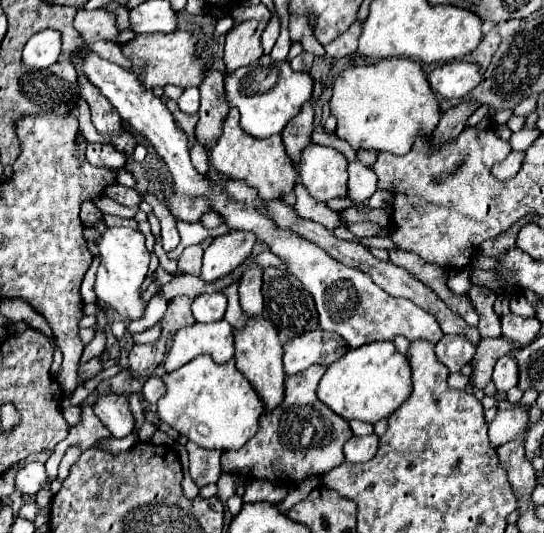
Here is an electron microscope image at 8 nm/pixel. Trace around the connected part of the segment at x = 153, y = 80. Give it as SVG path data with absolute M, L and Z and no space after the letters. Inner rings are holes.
M186 31L174 33L142 33L122 45L124 57L132 63L132 73L138 75L146 89L178 85L182 89L196 87L202 81L202 73L208 69L208 61L194 57L196 37Z

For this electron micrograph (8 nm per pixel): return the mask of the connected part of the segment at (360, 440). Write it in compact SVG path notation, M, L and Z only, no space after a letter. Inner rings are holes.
M362 435L362 437L352 437L344 445L344 455L346 461L350 463L364 463L370 461L378 451L378 437L372 435Z

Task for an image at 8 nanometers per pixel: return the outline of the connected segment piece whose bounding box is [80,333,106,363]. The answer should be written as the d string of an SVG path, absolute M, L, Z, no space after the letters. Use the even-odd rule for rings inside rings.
M96 333L96 337L86 345L80 363L86 363L92 357L100 357L102 351L104 351L104 347L106 347L106 335L104 333Z

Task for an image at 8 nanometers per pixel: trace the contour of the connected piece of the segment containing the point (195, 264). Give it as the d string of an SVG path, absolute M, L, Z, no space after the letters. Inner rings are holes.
M190 245L182 251L178 257L178 273L192 273L198 275L200 265L202 265L202 247L200 245Z

